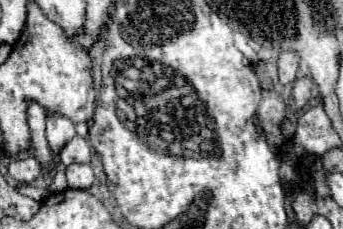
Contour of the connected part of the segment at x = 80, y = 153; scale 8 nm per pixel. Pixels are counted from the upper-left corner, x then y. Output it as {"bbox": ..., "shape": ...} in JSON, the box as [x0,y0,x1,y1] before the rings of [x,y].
{"bbox":[59,135,91,165],"shape":[[[75,135],[61,151],[59,151],[59,159],[63,165],[71,165],[71,163],[89,163],[91,159],[91,149],[89,149],[89,143]]]}

